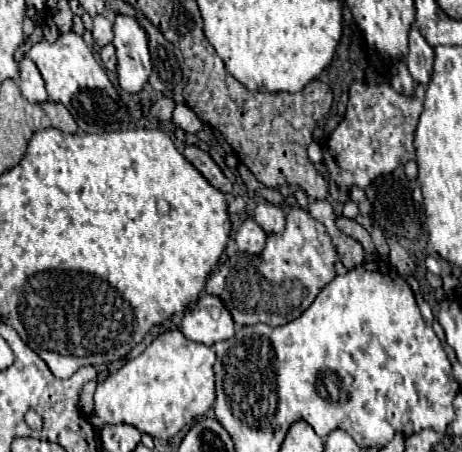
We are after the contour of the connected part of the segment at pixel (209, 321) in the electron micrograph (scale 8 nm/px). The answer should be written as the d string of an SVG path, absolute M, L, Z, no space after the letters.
M203 295L195 309L187 311L181 321L181 333L195 343L211 347L217 341L231 339L235 333L235 323L225 311L221 299L213 295Z

